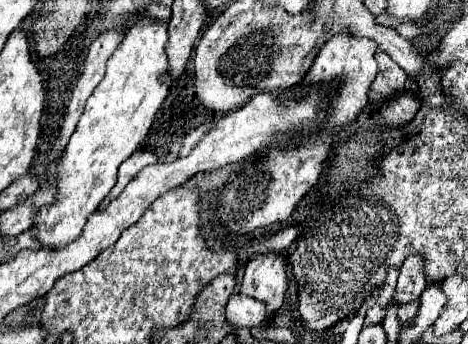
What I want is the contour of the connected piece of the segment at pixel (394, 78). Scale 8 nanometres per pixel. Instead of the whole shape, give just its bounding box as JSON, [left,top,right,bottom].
[369,49,407,105]

